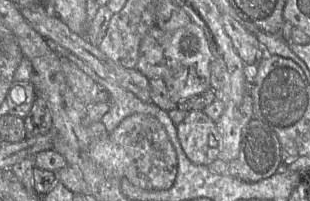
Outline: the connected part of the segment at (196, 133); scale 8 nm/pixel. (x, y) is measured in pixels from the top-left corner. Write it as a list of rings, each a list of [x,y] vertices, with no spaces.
[[[189,111],[176,130],[181,147],[192,163],[208,166],[219,157],[221,135],[215,122],[203,111]]]

